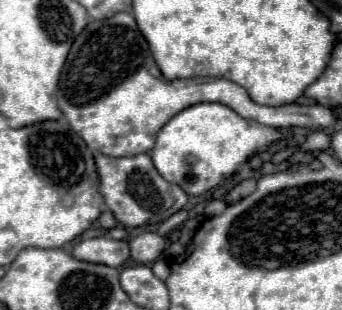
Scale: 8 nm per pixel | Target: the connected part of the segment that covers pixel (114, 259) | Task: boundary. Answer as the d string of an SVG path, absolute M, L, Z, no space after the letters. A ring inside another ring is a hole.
M110 237L86 239L74 245L72 257L86 263L100 263L108 267L120 267L128 259L128 243Z

